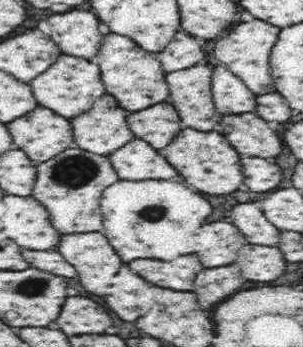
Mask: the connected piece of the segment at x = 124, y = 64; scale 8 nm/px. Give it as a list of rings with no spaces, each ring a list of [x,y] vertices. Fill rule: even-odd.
[[[109,33],[103,39],[101,49],[93,61],[101,69],[101,79],[105,83],[107,93],[115,97],[121,109],[133,113],[133,111],[149,109],[155,103],[169,101],[169,85],[167,85],[167,73],[163,65],[159,63],[157,55],[141,49],[133,39]]]

